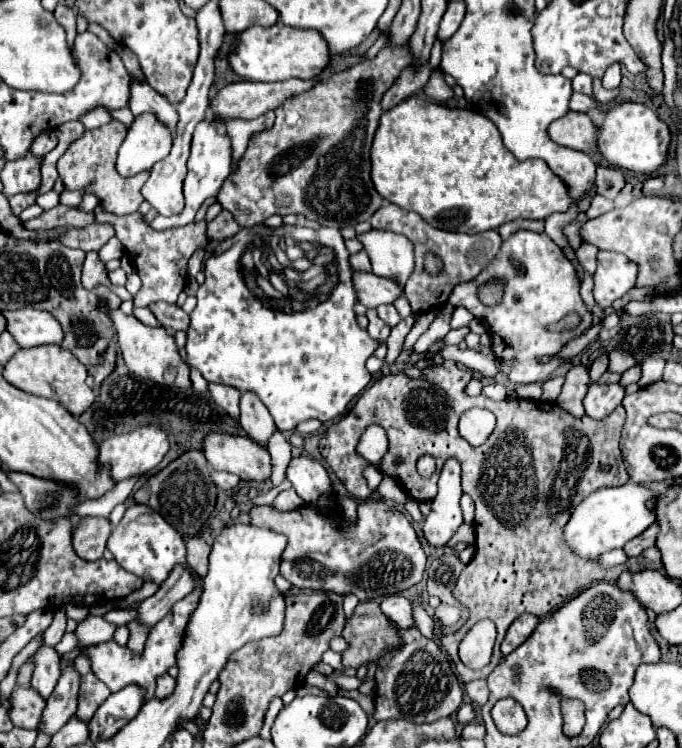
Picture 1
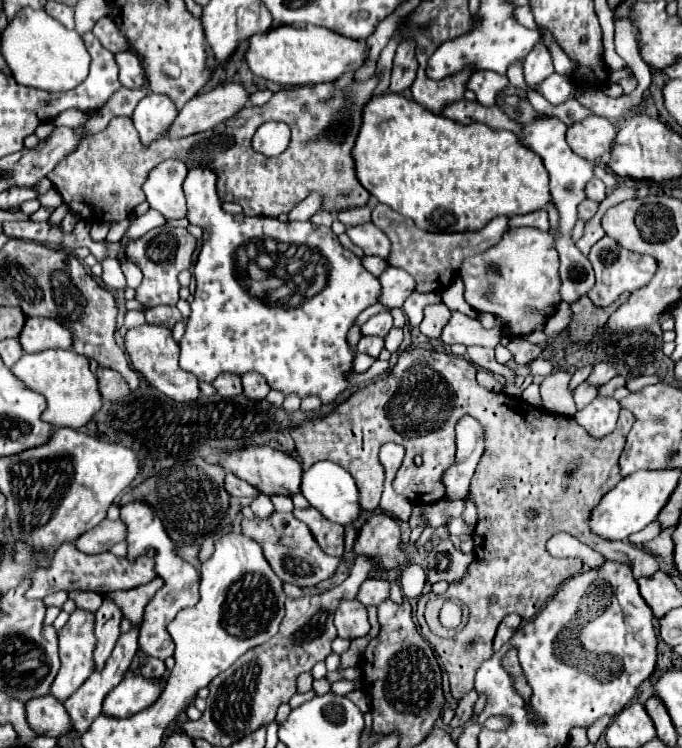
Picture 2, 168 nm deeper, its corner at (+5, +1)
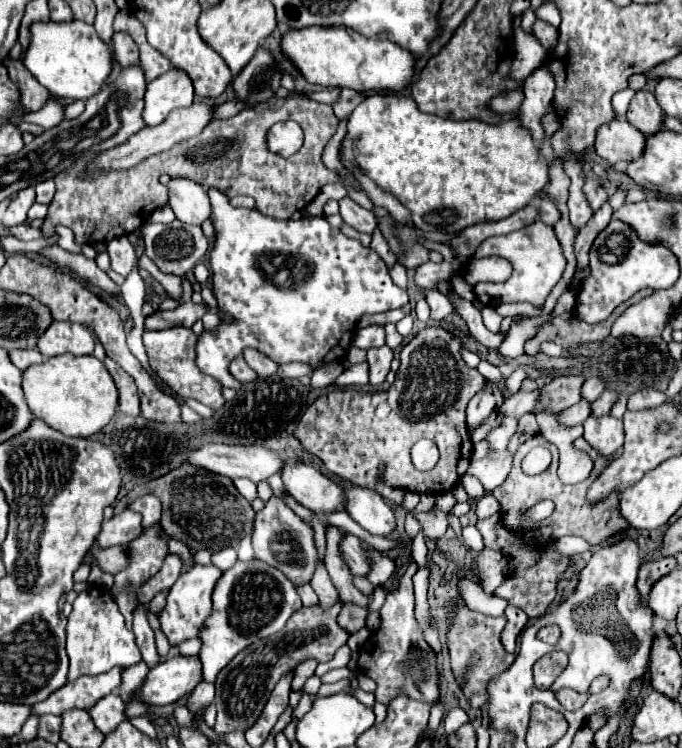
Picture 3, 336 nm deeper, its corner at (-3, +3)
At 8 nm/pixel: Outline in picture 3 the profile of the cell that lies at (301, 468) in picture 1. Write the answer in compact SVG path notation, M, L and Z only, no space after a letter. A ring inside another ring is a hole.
M346 487L346 511L368 533L388 537L396 529L396 517L390 505L372 489Z

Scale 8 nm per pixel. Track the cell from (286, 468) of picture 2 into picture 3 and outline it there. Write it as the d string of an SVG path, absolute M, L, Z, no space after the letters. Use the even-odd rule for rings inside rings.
M286 463L282 479L288 495L296 497L306 509L320 515L344 511L344 489L318 469L302 463Z

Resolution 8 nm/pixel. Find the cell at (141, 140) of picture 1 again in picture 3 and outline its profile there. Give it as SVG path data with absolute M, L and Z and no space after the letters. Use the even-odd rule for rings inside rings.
M172 67L168 73L162 73L162 77L156 77L148 83L144 99L146 125L158 125L170 115L172 109L192 105L194 87L182 69Z

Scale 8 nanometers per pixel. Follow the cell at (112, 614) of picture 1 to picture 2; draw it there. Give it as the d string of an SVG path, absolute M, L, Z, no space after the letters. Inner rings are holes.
M70 591L70 599L84 611L94 613L102 605L102 595L92 593L92 591Z

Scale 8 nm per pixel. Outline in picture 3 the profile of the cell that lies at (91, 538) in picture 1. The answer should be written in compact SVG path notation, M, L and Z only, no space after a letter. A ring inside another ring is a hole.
M124 509L120 515L114 515L110 521L102 525L100 535L96 537L96 543L104 547L112 545L126 545L132 539L136 539L142 533L142 515L134 513L132 509Z

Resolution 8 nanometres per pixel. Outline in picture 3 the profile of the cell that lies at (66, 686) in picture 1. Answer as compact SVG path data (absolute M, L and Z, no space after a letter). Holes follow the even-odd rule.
M88 587L82 591L76 601L74 609L68 615L68 643L66 651L70 657L70 673L68 679L74 681L82 675L98 675L110 671L112 667L130 667L136 665L140 657L140 649L136 647L134 633L126 629L124 617L118 611L118 605L108 589Z

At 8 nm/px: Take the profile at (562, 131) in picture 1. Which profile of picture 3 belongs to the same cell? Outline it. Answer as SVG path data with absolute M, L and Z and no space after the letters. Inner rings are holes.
M616 119L610 125L602 125L596 135L596 153L610 165L618 161L636 161L646 147L646 135L634 129L626 119Z

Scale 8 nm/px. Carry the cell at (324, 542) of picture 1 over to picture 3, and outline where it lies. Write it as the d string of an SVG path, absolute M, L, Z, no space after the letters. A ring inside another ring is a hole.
M272 495L264 509L258 511L254 521L254 535L252 535L254 555L270 567L280 569L294 585L310 583L314 569L316 569L316 547L314 547L314 531L306 525L296 513L276 495Z

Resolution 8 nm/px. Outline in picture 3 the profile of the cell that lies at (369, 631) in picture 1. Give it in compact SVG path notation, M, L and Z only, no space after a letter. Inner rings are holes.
M344 603L342 611L338 615L338 625L342 629L346 629L348 633L356 633L358 629L362 629L366 625L366 615L368 615L368 609L356 607L352 603Z

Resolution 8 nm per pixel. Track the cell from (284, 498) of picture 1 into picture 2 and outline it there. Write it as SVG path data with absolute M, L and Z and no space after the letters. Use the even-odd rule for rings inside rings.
M260 493L258 497L254 497L252 503L250 503L250 507L252 507L252 511L254 511L256 517L268 517L270 513L274 513L274 505L272 505L270 497L264 495L264 493Z

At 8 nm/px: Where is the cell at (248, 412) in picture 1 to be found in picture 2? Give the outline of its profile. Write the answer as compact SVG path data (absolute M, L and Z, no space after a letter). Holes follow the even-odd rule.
M246 373L246 375L242 377L242 385L244 385L244 395L246 395L246 399L256 401L256 403L260 403L262 399L266 399L266 395L268 395L268 391L270 391L268 383L266 383L264 377L258 375L258 373Z

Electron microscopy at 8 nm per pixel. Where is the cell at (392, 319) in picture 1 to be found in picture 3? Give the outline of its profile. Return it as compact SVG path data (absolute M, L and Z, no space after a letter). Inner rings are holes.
M370 325L370 327L358 327L354 331L354 347L358 349L372 349L372 347L382 347L384 345L384 327L382 325Z

